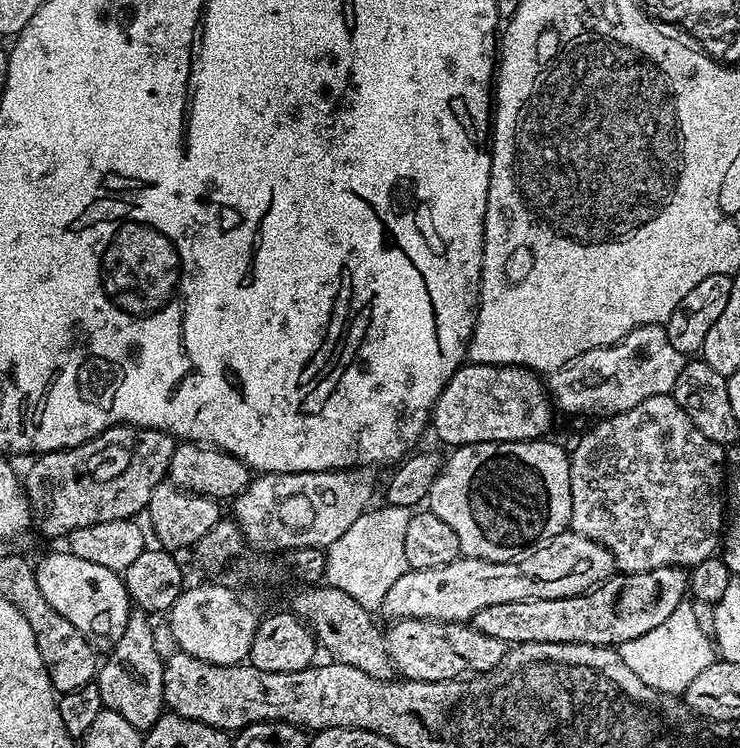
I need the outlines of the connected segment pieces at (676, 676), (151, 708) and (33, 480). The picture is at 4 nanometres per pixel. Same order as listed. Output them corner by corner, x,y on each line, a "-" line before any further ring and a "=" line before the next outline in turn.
685,602
666,618
666,622
654,626
654,630
646,630
638,638
630,638
630,642
619,645
618,651
622,662
646,682
646,686
654,686
654,690
665,692
671,696
680,696
717,659
718,653
714,641
696,617
696,612
691,608
691,603
=
136,610
129,615
122,638
107,653
108,661
101,663
94,681
100,688
105,709
122,714
130,726
147,730
158,722
165,711
164,702
164,660
156,649
153,621
144,612
=
116,424
73,448
37,455
33,459
36,461
29,466
28,473
23,473
22,476
24,491
32,505
35,531
40,531
44,536
64,538
79,527
139,517
148,507
150,494
154,494
154,486
158,486
167,477
168,463
176,446
177,441
168,432

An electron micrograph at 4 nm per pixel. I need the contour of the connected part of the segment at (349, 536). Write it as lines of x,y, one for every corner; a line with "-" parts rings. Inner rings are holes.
389,504
382,506
369,507
326,549
323,579
327,587
342,590
342,594
350,594
350,598
354,598
358,606
369,610
379,609
384,603
387,591
410,570
404,554
404,538
412,515
411,509

